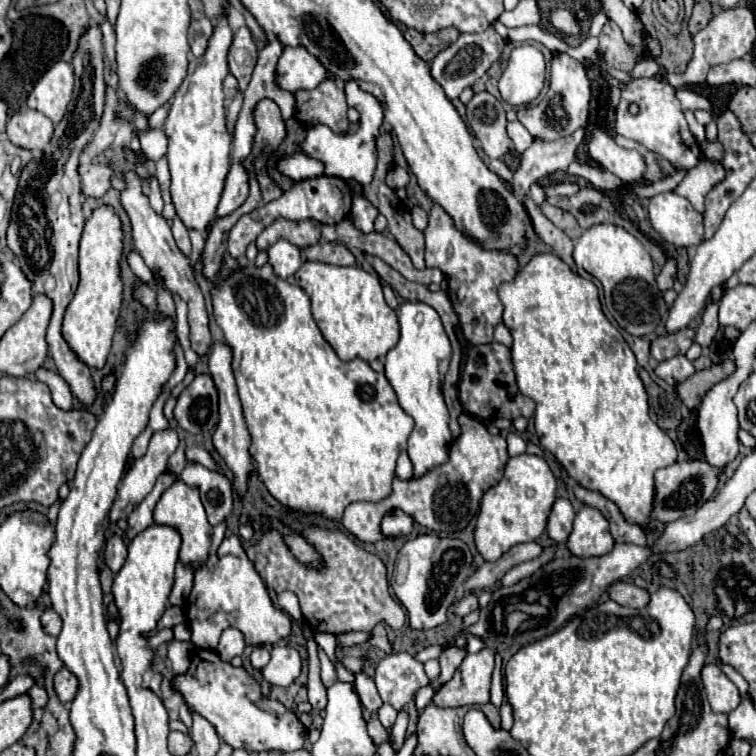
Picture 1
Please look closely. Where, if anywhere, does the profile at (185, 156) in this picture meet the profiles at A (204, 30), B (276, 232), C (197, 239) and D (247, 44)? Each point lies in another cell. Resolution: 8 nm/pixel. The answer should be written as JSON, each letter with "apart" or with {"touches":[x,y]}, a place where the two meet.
{"A":{"touches":[207,42]},"B":"apart","C":{"touches":[197,231]},"D":{"touches":[228,52]}}

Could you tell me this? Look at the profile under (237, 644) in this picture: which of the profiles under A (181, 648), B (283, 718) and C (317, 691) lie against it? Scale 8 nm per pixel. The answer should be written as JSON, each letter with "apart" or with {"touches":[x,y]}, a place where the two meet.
{"A":"apart","B":{"touches":[220,658]},"C":"apart"}

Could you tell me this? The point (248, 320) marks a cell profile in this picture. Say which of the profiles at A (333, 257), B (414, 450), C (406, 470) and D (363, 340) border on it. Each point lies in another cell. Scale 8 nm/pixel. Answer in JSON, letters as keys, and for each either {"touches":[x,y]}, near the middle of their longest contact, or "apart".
{"A":"apart","B":{"touches":[400,407]},"C":{"touches":[398,462]},"D":{"touches":[322,333]}}

